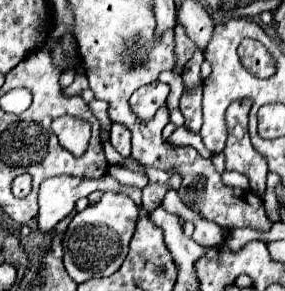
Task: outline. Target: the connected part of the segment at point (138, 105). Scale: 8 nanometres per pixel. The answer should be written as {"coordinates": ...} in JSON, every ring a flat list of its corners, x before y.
{"coordinates":[[155,82,155,84,143,86,137,92,133,92,131,108,141,120,147,120,147,118,155,116,157,108,167,100,167,96,169,96,169,86,167,84]]}

